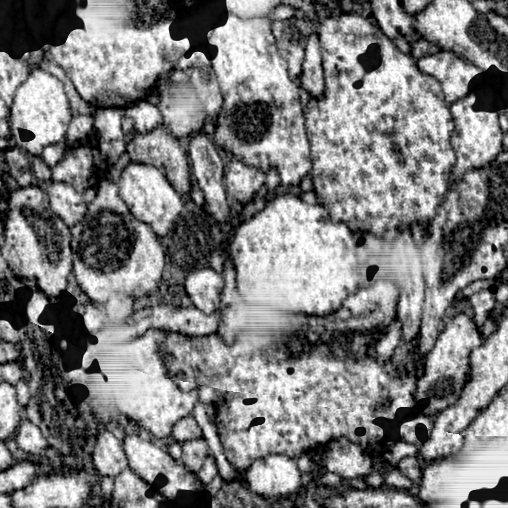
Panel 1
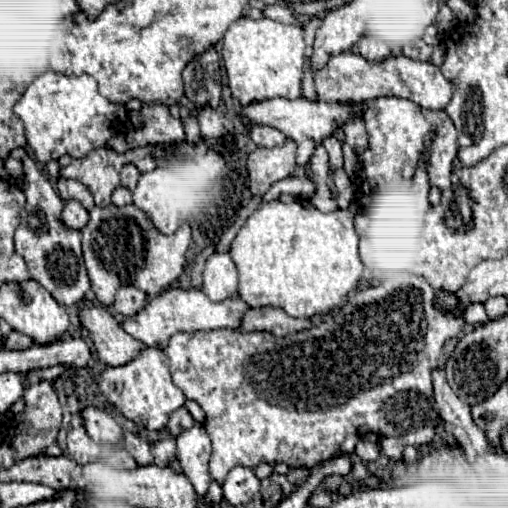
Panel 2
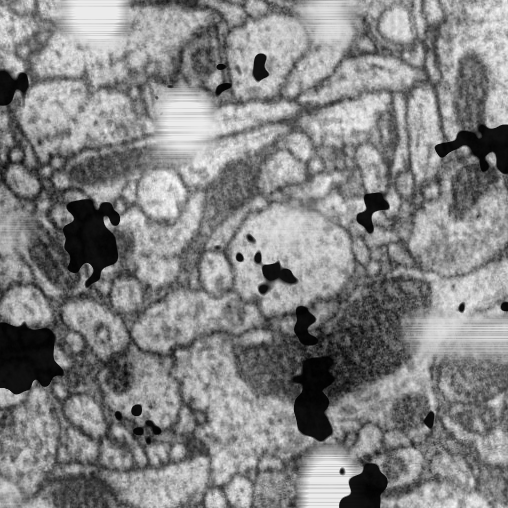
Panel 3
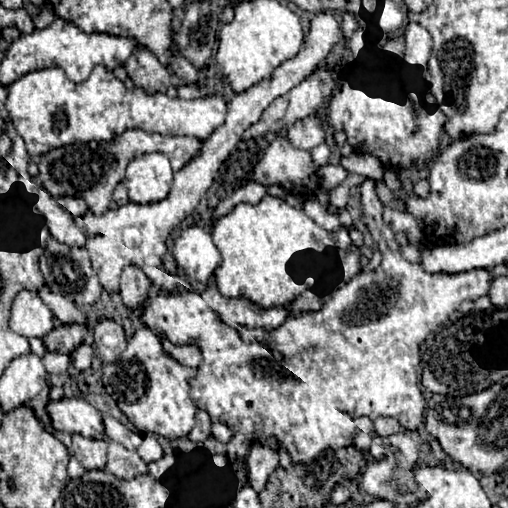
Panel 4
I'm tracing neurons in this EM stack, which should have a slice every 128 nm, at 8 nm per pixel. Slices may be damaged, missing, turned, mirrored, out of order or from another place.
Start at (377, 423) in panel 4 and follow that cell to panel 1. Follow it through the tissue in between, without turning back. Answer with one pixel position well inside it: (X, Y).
(410, 466)

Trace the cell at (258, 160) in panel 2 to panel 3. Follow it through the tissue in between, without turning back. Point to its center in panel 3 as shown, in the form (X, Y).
(280, 169)

